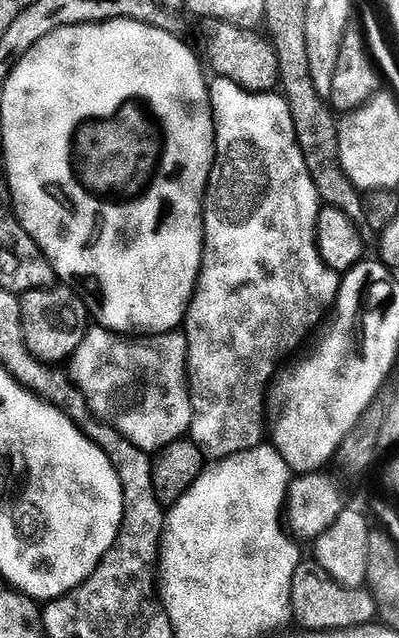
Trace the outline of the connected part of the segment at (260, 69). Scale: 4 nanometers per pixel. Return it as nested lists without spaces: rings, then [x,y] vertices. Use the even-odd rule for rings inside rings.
[[[206,21],[201,24],[202,26],[202,47],[204,50],[206,50],[206,59],[205,62],[208,64],[210,62],[210,67],[212,70],[214,70],[213,74],[217,76],[217,78],[220,79],[231,79],[232,81],[236,81],[236,85],[240,85],[243,87],[244,90],[246,91],[256,91],[259,93],[270,93],[275,90],[279,86],[279,81],[278,81],[278,58],[276,57],[276,53],[274,52],[274,45],[273,43],[267,41],[265,38],[262,39],[255,33],[253,30],[247,29],[245,26],[239,25],[237,23],[224,23],[221,21]]]

